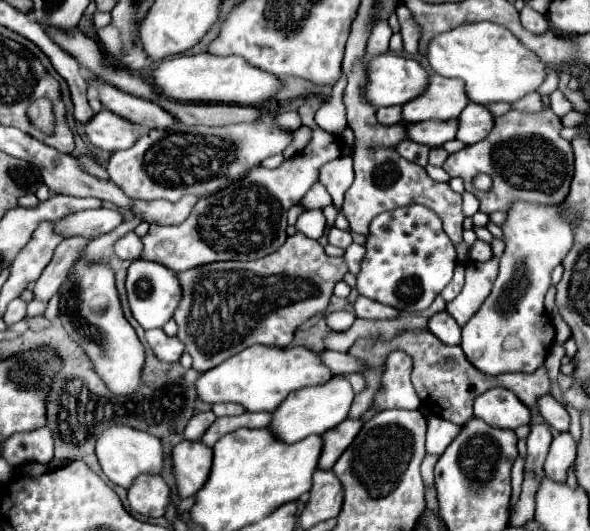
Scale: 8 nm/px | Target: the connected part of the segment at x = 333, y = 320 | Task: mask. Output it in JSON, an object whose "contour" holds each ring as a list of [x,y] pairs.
{"contour":[[[333,312],[333,314],[325,316],[325,322],[327,322],[327,328],[343,332],[353,324],[353,314],[349,314],[349,312]]]}

